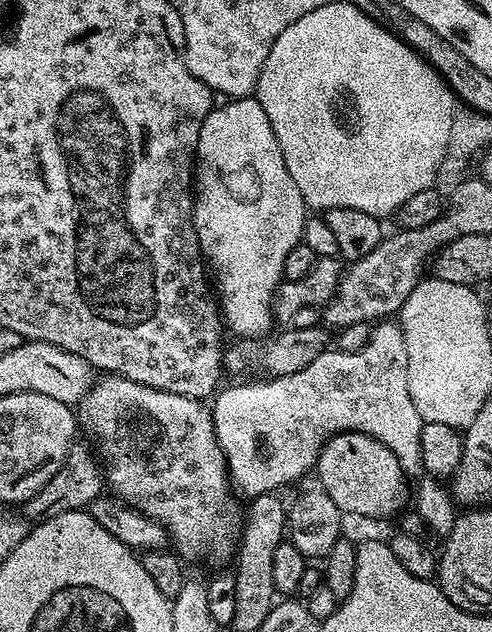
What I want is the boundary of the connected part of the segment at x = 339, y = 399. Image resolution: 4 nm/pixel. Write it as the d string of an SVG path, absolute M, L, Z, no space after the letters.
M378 321L373 324L368 341L360 349L356 349L356 353L344 353L337 349L327 349L320 352L312 361L308 361L308 365L304 365L304 369L300 369L296 373L288 373L287 375L275 375L273 377L263 378L263 383L242 383L246 381L238 381L235 387L223 386L221 390L213 396L212 414L214 416L214 432L218 438L218 444L222 450L222 458L226 461L226 470L230 472L230 482L235 492L241 493L246 497L256 495L264 495L267 493L278 493L283 489L285 483L294 483L301 475L311 474L312 468L318 462L318 455L322 452L322 446L332 438L333 435L339 435L345 431L355 431L356 433L364 433L368 437L372 437L376 441L380 441L380 445L384 445L388 449L392 449L392 453L396 453L396 461L400 461L402 471L406 474L407 480L414 481L418 479L418 488L412 491L412 507L417 512L419 518L427 528L430 527L438 534L438 537L444 537L452 529L456 518L456 504L453 495L445 486L442 487L435 476L424 473L422 466L422 458L420 457L420 433L422 432L423 421L420 413L416 413L416 405L412 405L412 393L408 393L408 351L404 349L404 335L401 327L394 321Z

